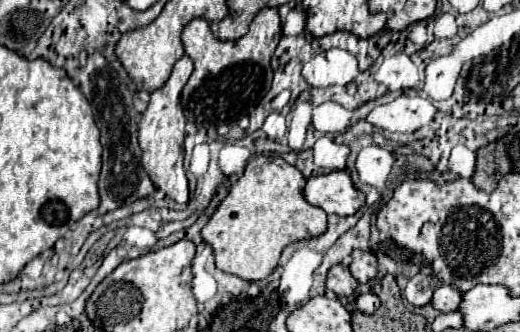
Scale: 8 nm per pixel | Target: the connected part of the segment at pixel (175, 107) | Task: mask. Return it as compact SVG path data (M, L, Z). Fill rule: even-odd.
M182 56L174 64L174 70L172 70L168 82L150 94L150 104L148 104L146 112L140 116L140 124L138 124L138 140L140 140L140 148L142 148L144 170L150 176L150 180L154 182L154 186L160 188L168 198L176 200L178 204L188 202L188 180L186 180L186 170L184 170L186 118L182 112L180 92L186 86L192 70L194 70L192 60L188 56Z

